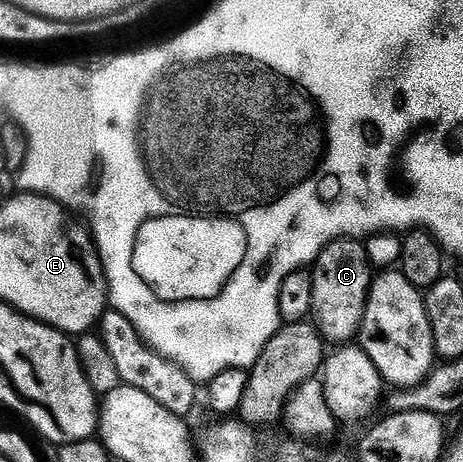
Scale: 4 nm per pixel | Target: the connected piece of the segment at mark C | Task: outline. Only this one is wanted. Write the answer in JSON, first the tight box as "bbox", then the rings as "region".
{"bbox":[310,238,373,346],"region":[[[355,238],[335,240],[315,259],[310,269],[312,306],[310,315],[320,336],[331,346],[347,346],[359,335],[367,297],[371,295],[373,269],[367,257],[367,245]]]}

